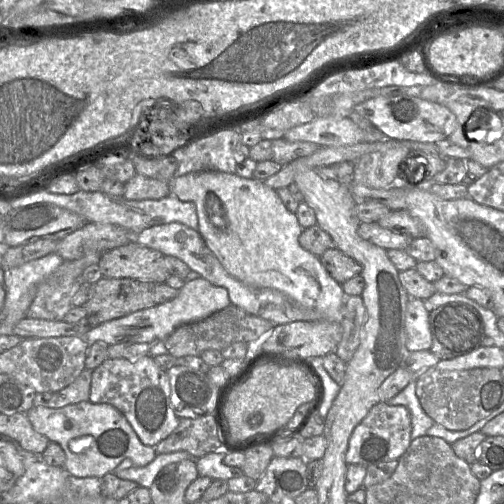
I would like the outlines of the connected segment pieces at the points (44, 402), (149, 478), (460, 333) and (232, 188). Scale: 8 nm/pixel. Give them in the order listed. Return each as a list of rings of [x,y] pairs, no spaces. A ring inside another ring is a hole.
[[[85,368],[71,384],[59,391],[36,393],[33,400],[34,406],[61,408],[89,401],[92,371]]]
[[[178,451],[167,454],[158,454],[152,462],[144,467],[131,466],[125,470],[117,471],[117,467],[114,470],[118,478],[124,480],[130,480],[137,483],[140,487],[151,487],[155,477],[165,466],[177,463],[186,459],[194,459],[191,454],[185,451]]]
[[[449,303],[429,313],[430,351],[440,360],[451,359],[481,347],[486,337],[477,309],[465,303]]]
[[[218,171],[175,175],[169,184],[171,194],[182,201],[195,204],[198,231],[207,247],[230,275],[251,287],[279,290],[300,306],[316,311],[322,320],[342,322],[347,297],[342,285],[333,279],[319,257],[301,247],[299,236],[303,228],[296,214],[285,207],[276,190],[254,177],[247,179],[235,173]]]

